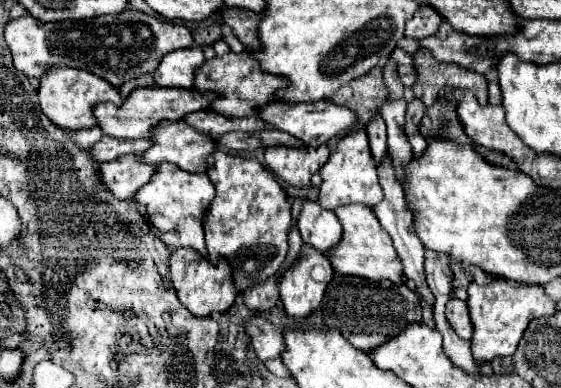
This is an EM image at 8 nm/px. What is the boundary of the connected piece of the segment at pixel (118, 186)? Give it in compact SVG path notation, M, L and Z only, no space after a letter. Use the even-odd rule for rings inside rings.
M124 155L122 159L100 163L102 181L118 199L132 199L152 179L154 171L156 167L142 163L140 155Z

